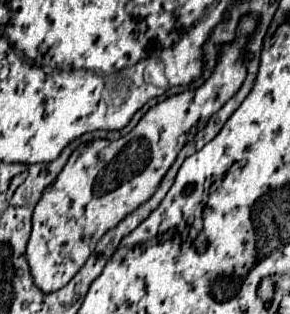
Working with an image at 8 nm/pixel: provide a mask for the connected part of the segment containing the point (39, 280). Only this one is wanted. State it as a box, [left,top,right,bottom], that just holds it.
[27,16,257,294]

